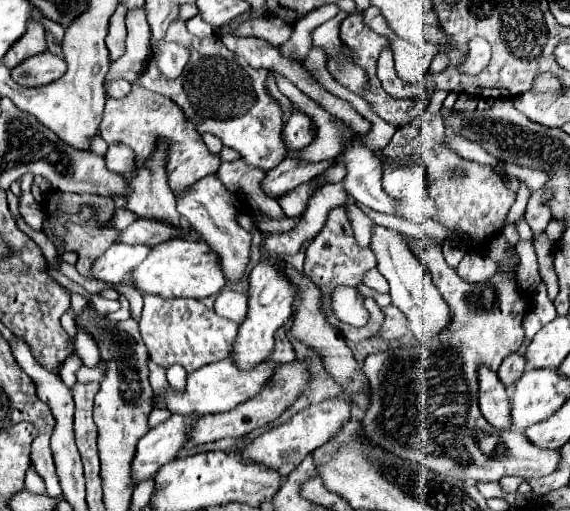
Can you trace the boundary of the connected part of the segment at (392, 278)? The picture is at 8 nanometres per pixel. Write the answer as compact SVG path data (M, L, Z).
M376 225L374 237L372 237L372 249L376 251L376 257L378 257L378 271L390 283L392 303L408 317L410 331L414 335L436 335L436 333L440 333L450 323L448 305L444 303L442 295L434 287L432 279L428 275L428 269L412 255L412 251L408 251L402 235L398 231Z

